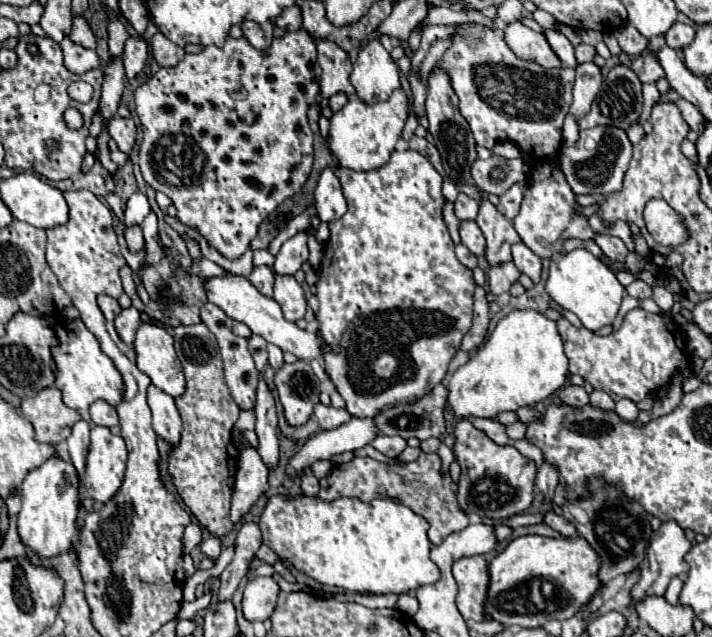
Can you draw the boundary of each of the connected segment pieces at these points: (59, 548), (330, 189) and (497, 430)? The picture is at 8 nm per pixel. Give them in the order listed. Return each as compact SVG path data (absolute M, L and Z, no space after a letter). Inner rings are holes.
M59 455L49 457L39 467L31 469L21 483L23 507L19 513L19 535L41 557L53 557L67 551L77 537L77 515L81 511L79 501L81 479L69 459Z
M325 169L321 173L321 179L315 187L315 209L317 209L319 219L325 223L337 221L347 211L347 203L341 193L341 185L337 183L333 169Z
M469 419L477 429L485 431L495 443L509 443L509 437L507 437L507 431L505 431L505 425L495 421L495 419Z

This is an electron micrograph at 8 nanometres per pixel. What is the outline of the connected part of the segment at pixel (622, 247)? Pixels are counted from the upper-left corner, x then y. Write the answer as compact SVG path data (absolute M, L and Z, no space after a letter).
M597 235L593 241L601 247L601 251L603 251L611 261L625 261L625 257L629 255L627 245L625 245L619 237L613 237L613 235Z

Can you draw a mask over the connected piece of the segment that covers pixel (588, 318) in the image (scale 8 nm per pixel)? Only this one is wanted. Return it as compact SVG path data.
M573 249L565 255L551 259L545 289L553 301L573 311L581 319L581 323L591 331L599 331L601 327L611 325L615 321L621 299L625 295L625 289L621 287L617 277L587 249Z

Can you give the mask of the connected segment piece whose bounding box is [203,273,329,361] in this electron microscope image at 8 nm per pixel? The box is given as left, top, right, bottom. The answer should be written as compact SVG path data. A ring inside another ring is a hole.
M225 273L223 277L209 277L203 281L203 289L207 293L207 299L211 303L215 303L219 309L223 309L231 319L245 323L255 335L261 335L267 343L277 345L281 351L289 351L293 353L297 359L305 359L311 361L315 357L321 357L323 351L327 351L329 347L325 347L319 339L319 335L315 333L307 333L303 329L299 329L295 323L287 321L283 317L283 311L279 307L279 303L271 297L261 295L253 283L249 283L247 277L243 275L235 275L235 273Z

